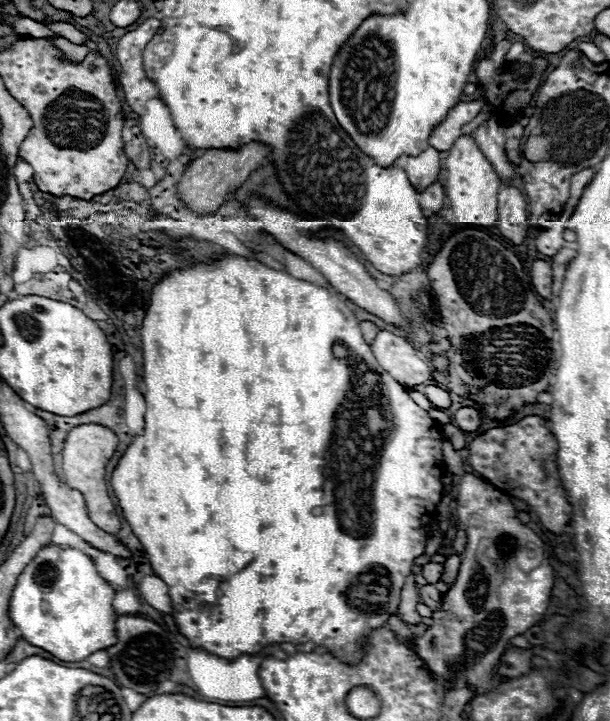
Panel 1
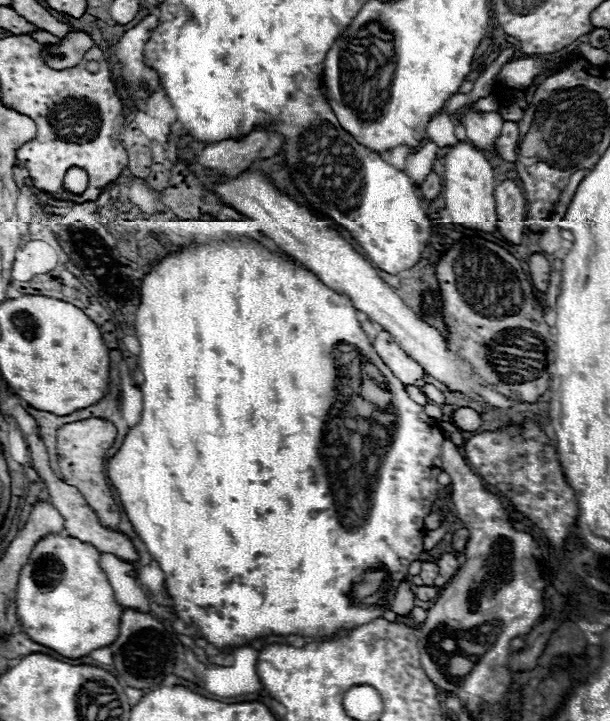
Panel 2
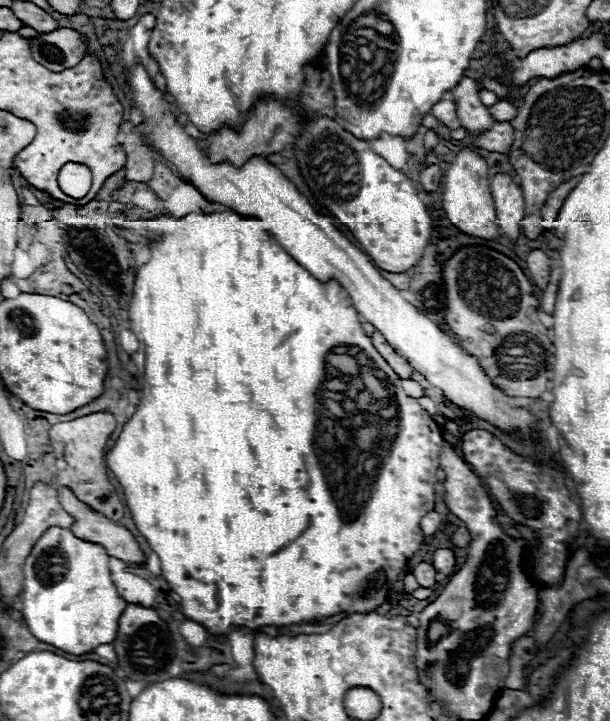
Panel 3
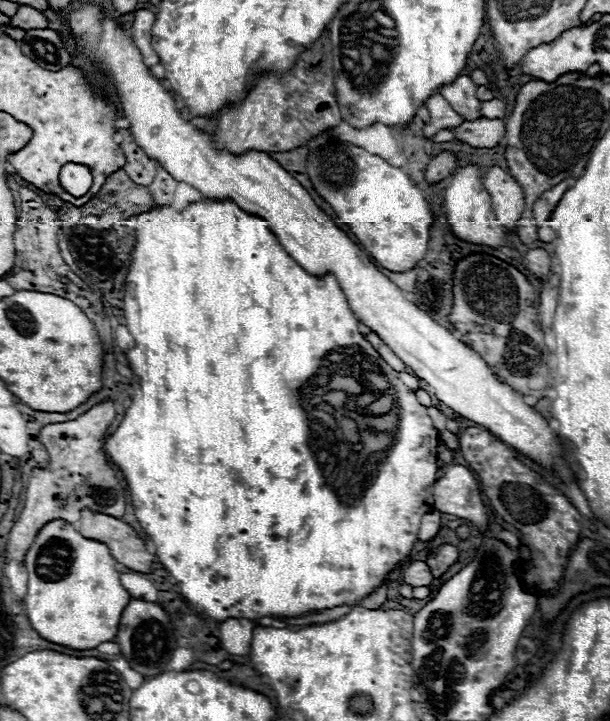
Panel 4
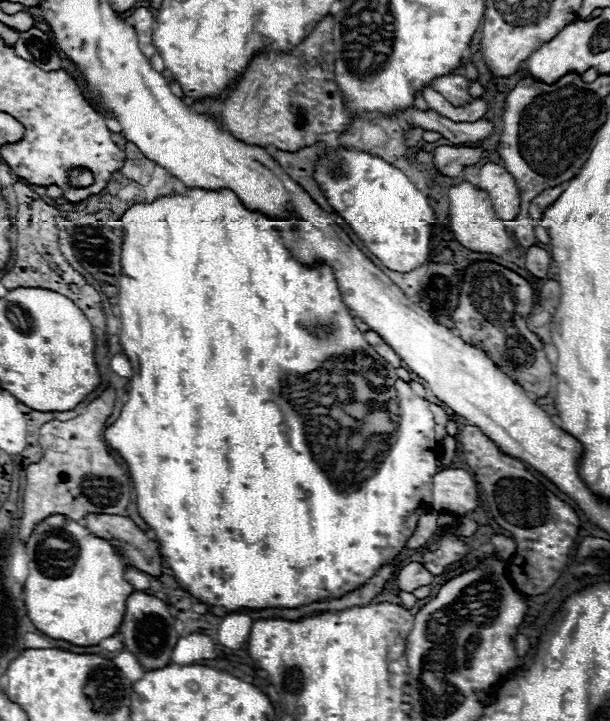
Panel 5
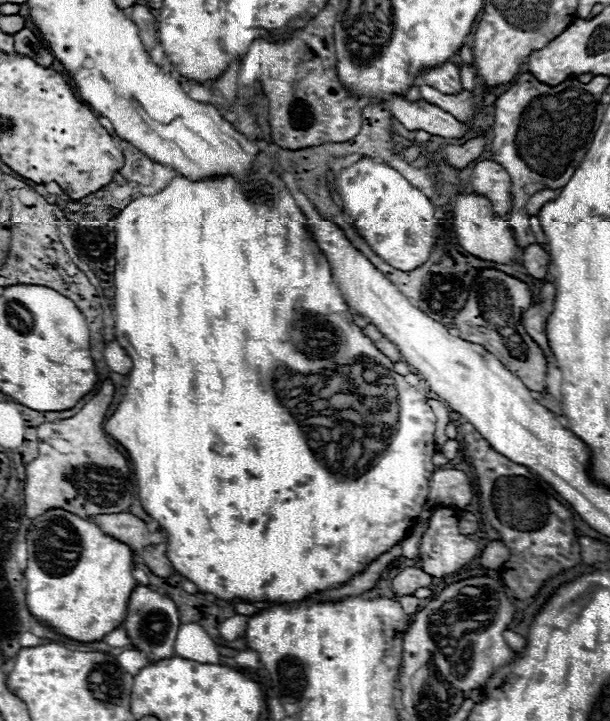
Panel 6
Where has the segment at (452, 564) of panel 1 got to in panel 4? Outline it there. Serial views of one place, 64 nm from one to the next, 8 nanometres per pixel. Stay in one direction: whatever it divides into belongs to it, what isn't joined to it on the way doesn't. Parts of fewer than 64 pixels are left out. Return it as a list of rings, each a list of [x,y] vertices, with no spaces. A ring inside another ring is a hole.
[[[444,544],[444,546],[440,546],[438,550],[436,550],[436,554],[432,556],[432,558],[428,558],[426,562],[428,562],[428,566],[432,566],[432,572],[434,572],[434,576],[442,576],[456,560],[458,560],[458,548],[454,548],[454,546],[450,546],[450,544]]]

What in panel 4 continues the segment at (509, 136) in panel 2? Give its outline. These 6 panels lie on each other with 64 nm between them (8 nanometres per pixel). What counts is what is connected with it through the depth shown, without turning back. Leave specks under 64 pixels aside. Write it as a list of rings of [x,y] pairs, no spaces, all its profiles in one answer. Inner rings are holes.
[[[482,118],[480,122],[462,122],[458,128],[452,128],[458,140],[468,142],[474,148],[494,148],[506,136],[506,124],[502,120]]]

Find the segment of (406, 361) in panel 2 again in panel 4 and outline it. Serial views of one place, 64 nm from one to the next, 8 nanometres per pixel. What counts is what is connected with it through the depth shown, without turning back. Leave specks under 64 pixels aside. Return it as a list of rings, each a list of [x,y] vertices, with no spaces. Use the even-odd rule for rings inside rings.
[[[370,332],[370,334],[366,334],[366,338],[368,338],[368,342],[372,342],[372,346],[376,348],[376,352],[396,370],[396,372],[404,372],[406,370],[406,364],[380,340],[380,336],[376,334],[376,332]]]

